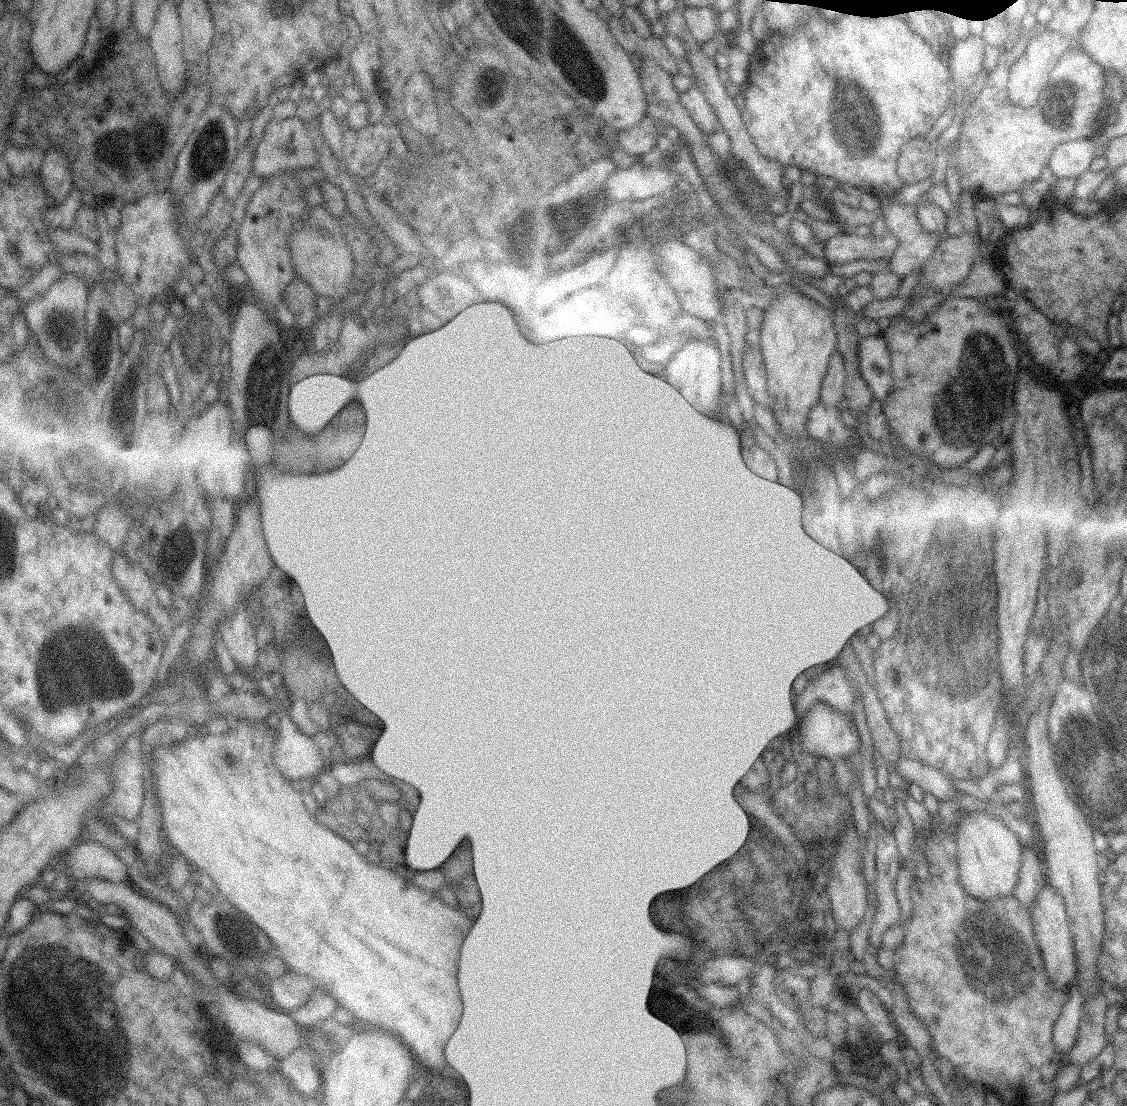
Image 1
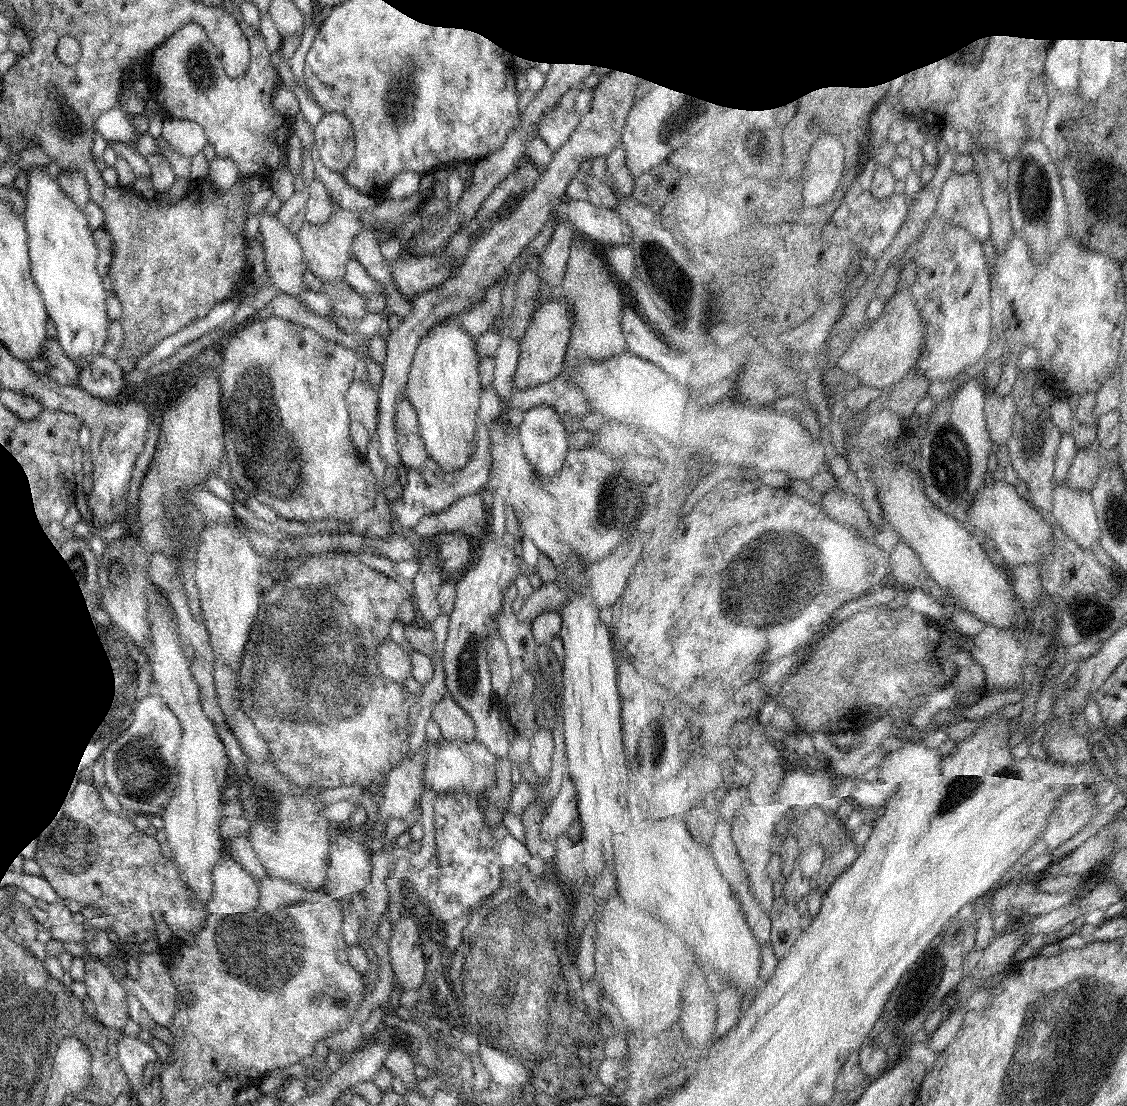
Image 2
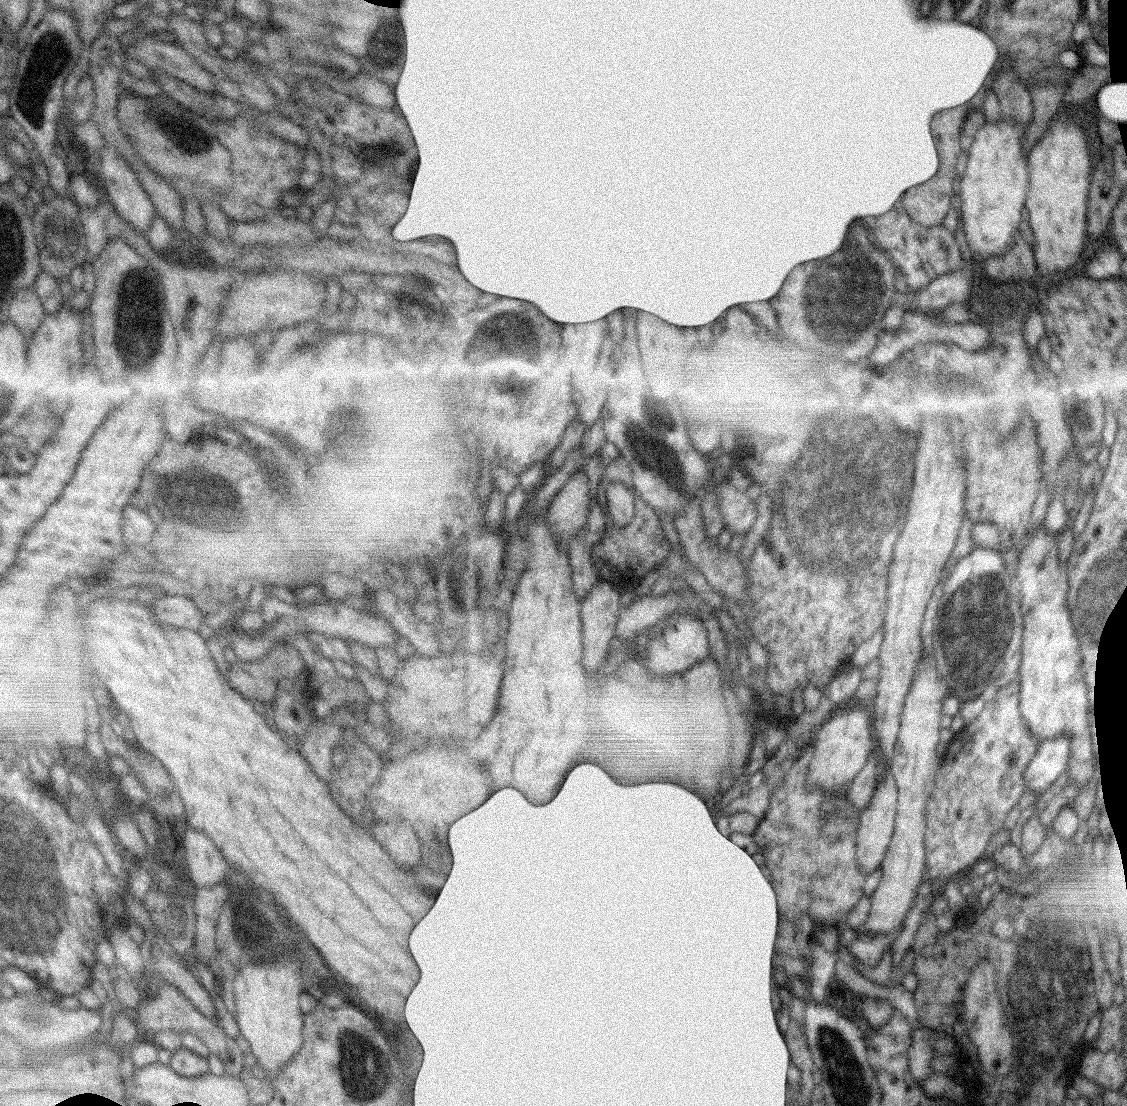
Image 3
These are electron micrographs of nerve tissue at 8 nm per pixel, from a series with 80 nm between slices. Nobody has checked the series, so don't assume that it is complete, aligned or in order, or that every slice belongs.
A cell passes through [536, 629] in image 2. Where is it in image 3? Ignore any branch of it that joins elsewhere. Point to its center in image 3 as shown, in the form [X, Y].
[571, 511]

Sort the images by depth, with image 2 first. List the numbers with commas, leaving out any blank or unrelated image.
2, 1, 3

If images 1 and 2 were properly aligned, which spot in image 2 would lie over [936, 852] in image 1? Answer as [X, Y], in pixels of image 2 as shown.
[353, 866]

